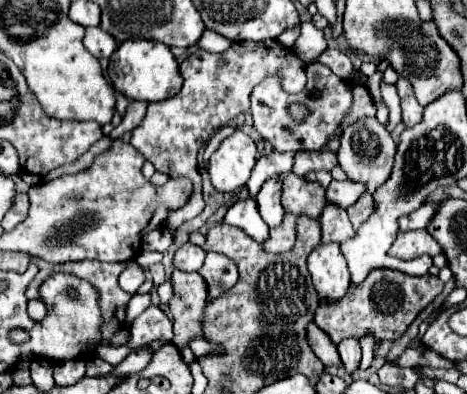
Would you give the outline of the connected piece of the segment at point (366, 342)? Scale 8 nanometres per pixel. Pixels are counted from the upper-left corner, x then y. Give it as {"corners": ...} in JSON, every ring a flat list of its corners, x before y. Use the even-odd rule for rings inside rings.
{"corners":[[372,337,362,339,362,361,360,361,360,371,366,371,372,365,374,351,372,351]]}

